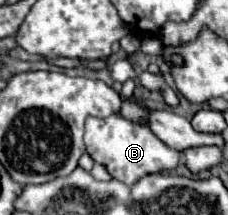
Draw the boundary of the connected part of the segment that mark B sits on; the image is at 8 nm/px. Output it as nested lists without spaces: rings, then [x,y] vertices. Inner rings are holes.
[[[109,115],[105,119],[89,117],[85,125],[85,147],[95,163],[103,165],[113,179],[127,185],[133,185],[139,177],[149,173],[175,169],[179,163],[179,151],[165,147],[165,143],[161,143],[147,127],[137,127],[135,123],[121,119],[121,115]]]

